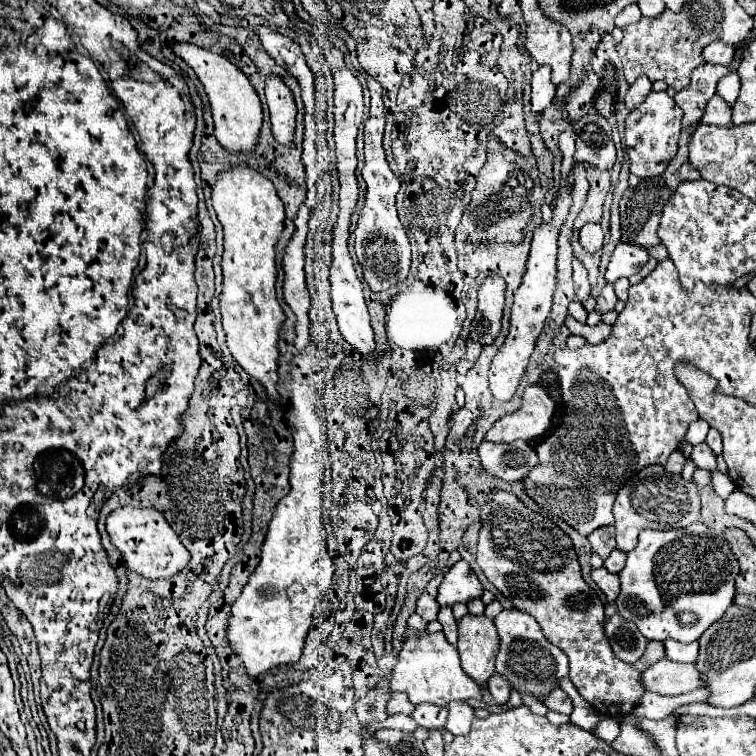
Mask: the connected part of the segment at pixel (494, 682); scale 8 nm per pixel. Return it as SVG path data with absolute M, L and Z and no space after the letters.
M499 674L491 676L491 680L487 682L487 690L491 692L491 698L493 698L499 706L505 706L505 704L509 702L509 696L511 696L509 682L505 682L503 678L499 678Z

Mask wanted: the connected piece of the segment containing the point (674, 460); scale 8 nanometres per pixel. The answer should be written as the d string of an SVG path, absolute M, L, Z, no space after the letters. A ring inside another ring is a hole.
M675 450L675 452L669 456L669 460L667 460L667 464L665 464L665 470L669 470L671 474L679 474L679 472L683 470L683 464L685 464L685 456L683 456L679 450Z

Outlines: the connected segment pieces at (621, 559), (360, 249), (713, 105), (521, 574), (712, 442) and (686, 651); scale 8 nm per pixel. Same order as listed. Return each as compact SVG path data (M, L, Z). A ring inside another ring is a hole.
M613 550L613 552L609 554L609 558L605 558L605 564L603 564L603 566L605 566L609 572L617 574L617 572L623 570L623 566L625 566L625 558L627 558L625 552L621 552L621 550Z
M361 74L361 76L365 78L369 94L371 94L371 108L369 108L369 118L365 120L365 126L363 126L365 166L361 174L367 184L367 192L365 192L365 204L363 204L363 210L359 214L357 228L355 228L355 254L363 268L363 280L371 286L373 292L383 292L407 278L409 264L411 264L411 246L397 218L397 208L395 208L395 194L399 192L399 178L389 168L385 150L383 150L385 108L381 100L381 84L375 82L369 74Z
M715 94L705 106L705 118L701 118L701 122L713 126L733 126L731 106L719 94Z
M501 490L493 492L493 500L483 506L481 516L483 516L483 528L477 544L477 564L483 570L483 574L489 578L489 582L495 584L495 588L503 596L507 596L515 608L531 614L539 622L543 634L569 656L569 666L571 666L569 678L579 690L579 694L593 708L601 710L603 714L603 710L607 712L611 710L611 704L617 704L629 712L645 692L639 682L641 674L635 668L631 668L631 664L619 660L613 654L603 634L603 622L605 622L603 602L581 578L581 568L577 562L577 554L571 548L571 540L557 526L553 526L551 520L535 514L513 494Z
M711 428L709 430L709 434L707 434L707 440L705 440L707 444L709 444L709 448L711 448L711 452L715 454L715 456L719 456L721 454L721 434L715 430L715 428Z
M665 640L663 646L665 646L665 656L673 662L695 662L699 654L699 642L681 644L675 640Z

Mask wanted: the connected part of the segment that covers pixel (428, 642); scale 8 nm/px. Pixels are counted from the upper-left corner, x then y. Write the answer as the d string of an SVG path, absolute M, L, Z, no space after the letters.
M417 632L403 642L397 664L391 672L389 688L393 692L405 692L409 702L413 704L429 702L437 706L447 706L453 700L481 700L481 686L463 672L463 668L459 666L459 652L445 640L443 632Z

